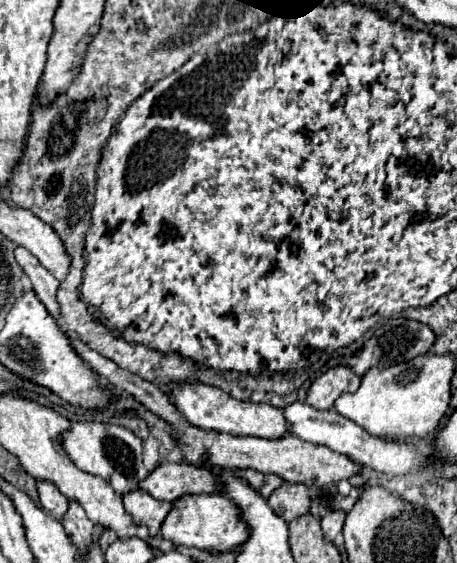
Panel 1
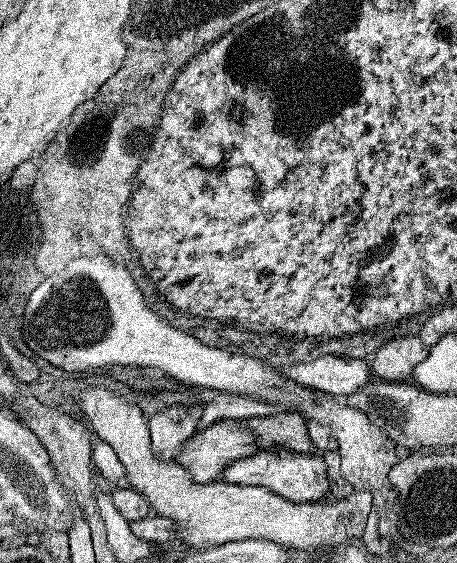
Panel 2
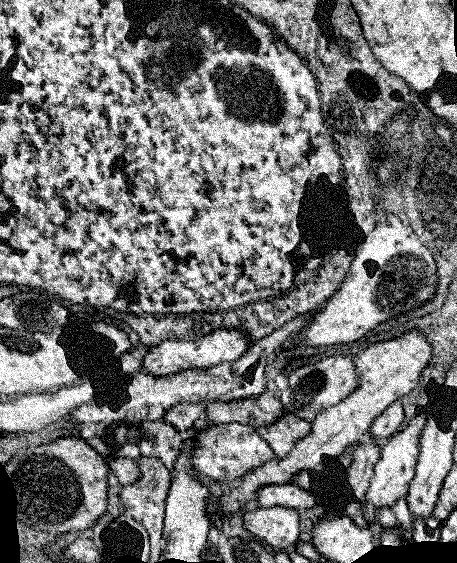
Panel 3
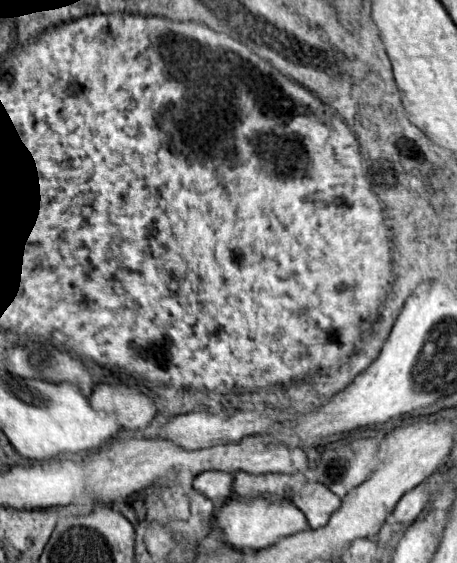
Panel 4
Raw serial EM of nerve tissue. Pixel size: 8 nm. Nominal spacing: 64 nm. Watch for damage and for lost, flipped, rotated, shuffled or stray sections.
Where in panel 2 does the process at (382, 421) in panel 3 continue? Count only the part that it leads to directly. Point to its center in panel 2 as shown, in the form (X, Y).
(105, 459)

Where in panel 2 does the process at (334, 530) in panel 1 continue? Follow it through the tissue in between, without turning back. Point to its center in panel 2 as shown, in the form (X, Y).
(217, 516)

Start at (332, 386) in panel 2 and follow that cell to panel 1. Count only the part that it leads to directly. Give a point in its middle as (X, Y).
(212, 409)

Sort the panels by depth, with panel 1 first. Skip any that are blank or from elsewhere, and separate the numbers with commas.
1, 3, 4, 2

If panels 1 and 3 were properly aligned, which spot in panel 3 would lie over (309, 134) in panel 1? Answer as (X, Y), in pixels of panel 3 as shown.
(86, 78)

